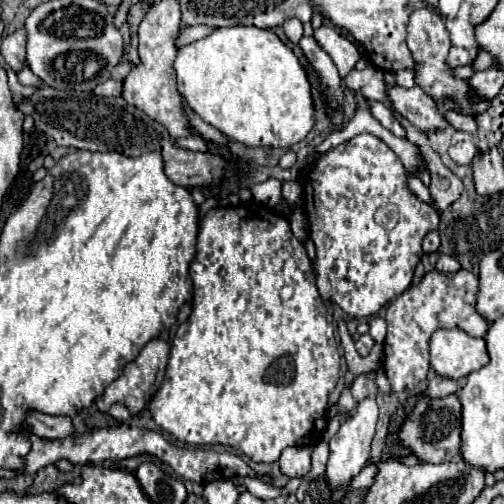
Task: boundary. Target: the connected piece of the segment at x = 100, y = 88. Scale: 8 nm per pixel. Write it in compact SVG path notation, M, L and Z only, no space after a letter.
M106 80L94 88L96 96L120 96L122 94L122 82L118 80Z

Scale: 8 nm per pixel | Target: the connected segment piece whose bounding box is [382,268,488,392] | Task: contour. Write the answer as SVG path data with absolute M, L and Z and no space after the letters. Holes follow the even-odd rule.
M460 268L458 272L426 272L418 284L412 284L400 296L396 296L386 308L388 322L388 344L384 340L382 368L392 384L394 392L412 390L416 384L426 380L428 364L428 340L438 328L460 328L470 336L484 336L488 322L476 312L478 278ZM388 354L388 356L386 356Z

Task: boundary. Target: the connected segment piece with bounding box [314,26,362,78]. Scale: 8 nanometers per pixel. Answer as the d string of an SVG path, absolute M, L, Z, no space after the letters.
M322 26L314 32L316 42L322 46L324 52L328 52L328 56L334 60L340 76L344 78L354 66L356 62L362 58L358 46L354 46L348 38L340 36L332 26Z

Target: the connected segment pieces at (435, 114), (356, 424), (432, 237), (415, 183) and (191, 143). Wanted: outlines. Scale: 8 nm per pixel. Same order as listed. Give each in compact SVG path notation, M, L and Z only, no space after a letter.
M386 84L386 98L394 112L404 116L412 126L426 134L448 126L444 116L438 112L434 100L420 86L402 88L398 84Z
M366 398L358 404L356 416L342 422L340 430L332 436L332 440L330 440L330 458L328 458L326 472L324 472L326 484L332 492L340 490L340 488L346 488L352 482L352 478L358 476L360 470L366 466L366 462L370 458L370 442L374 438L376 420L378 420L378 404L376 404L376 400Z
M436 230L428 232L428 236L424 236L424 240L422 240L422 248L424 248L424 252L436 252L438 246L440 246L438 232L436 232Z
M408 172L408 188L410 188L410 192L412 192L416 198L420 198L422 202L432 202L428 188L422 184L422 180L420 180L418 176L414 176L414 174L410 174L410 172Z
M190 136L190 138L180 138L180 140L176 140L176 146L178 148L190 148L191 151L199 151L206 152L208 150L208 146L206 146L206 142L200 138L200 136Z

